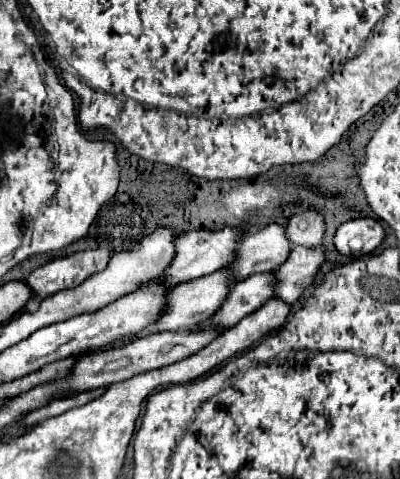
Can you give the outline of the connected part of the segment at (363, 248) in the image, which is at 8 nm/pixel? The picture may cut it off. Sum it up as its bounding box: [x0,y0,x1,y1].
[333,218,383,256]

